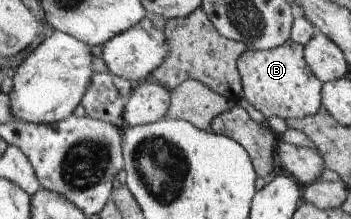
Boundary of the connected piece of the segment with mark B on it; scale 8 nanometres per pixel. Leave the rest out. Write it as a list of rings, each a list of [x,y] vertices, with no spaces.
[[[291,38],[280,46],[268,50],[247,48],[237,60],[241,76],[243,96],[260,110],[264,119],[278,117],[284,120],[292,117],[307,117],[316,114],[322,107],[322,83],[314,76],[304,58],[305,45]]]

